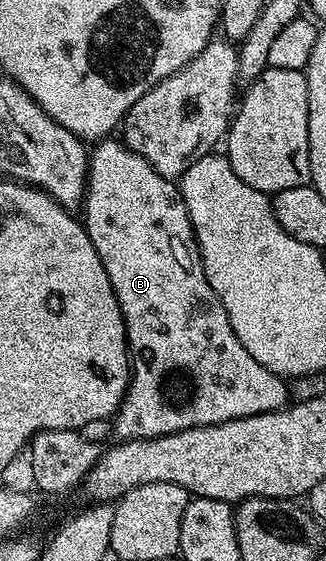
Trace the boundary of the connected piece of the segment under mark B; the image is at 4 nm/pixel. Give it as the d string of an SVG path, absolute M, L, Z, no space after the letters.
M106 138L92 149L89 156L89 182L85 186L85 199L83 201L83 223L91 242L95 246L95 254L99 254L99 262L103 262L103 270L107 270L107 278L115 290L115 298L121 307L121 313L125 319L125 339L129 342L131 353L131 375L129 378L129 389L125 392L125 399L121 407L115 413L112 421L113 428L117 431L116 439L122 440L146 440L147 438L159 438L167 434L175 434L179 430L198 428L199 426L211 426L222 424L235 418L247 418L264 412L274 412L277 408L286 407L291 400L291 388L282 377L267 370L267 366L259 366L247 350L243 350L243 342L235 334L231 326L231 318L227 318L227 310L223 310L223 302L211 290L207 282L205 268L201 264L201 251L197 248L197 237L193 235L193 223L189 220L185 200L181 197L178 185L168 176L160 176L139 154L135 154L120 139Z

